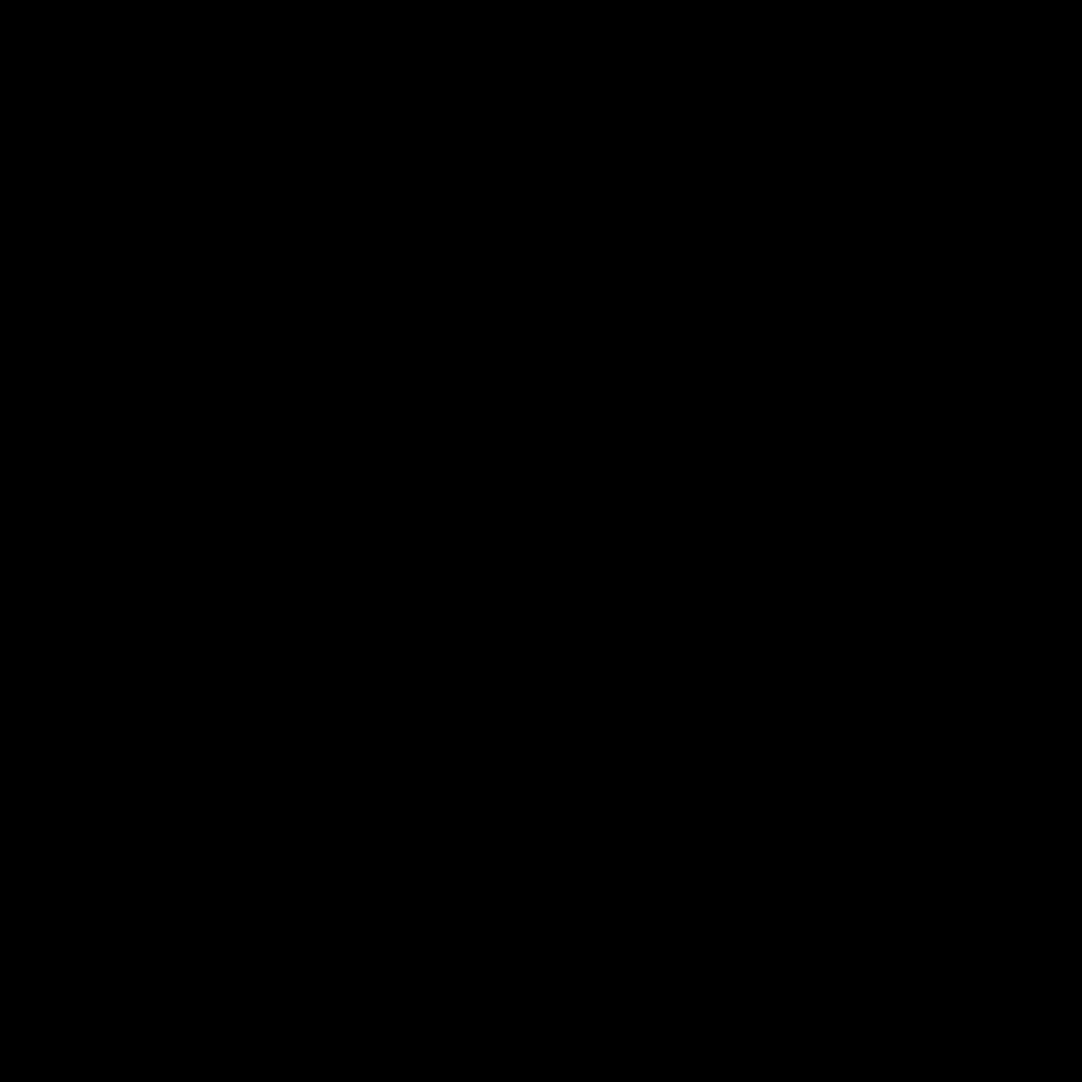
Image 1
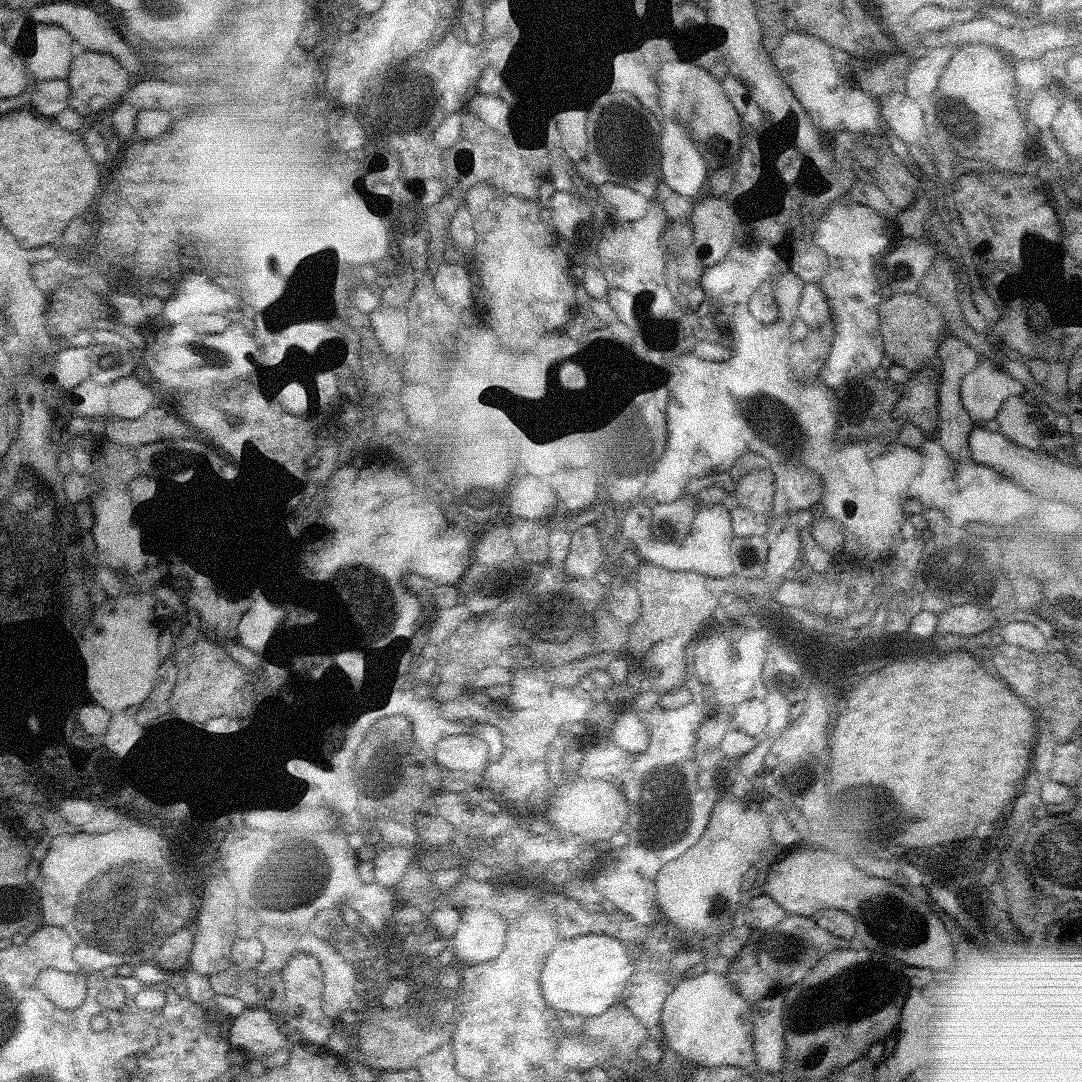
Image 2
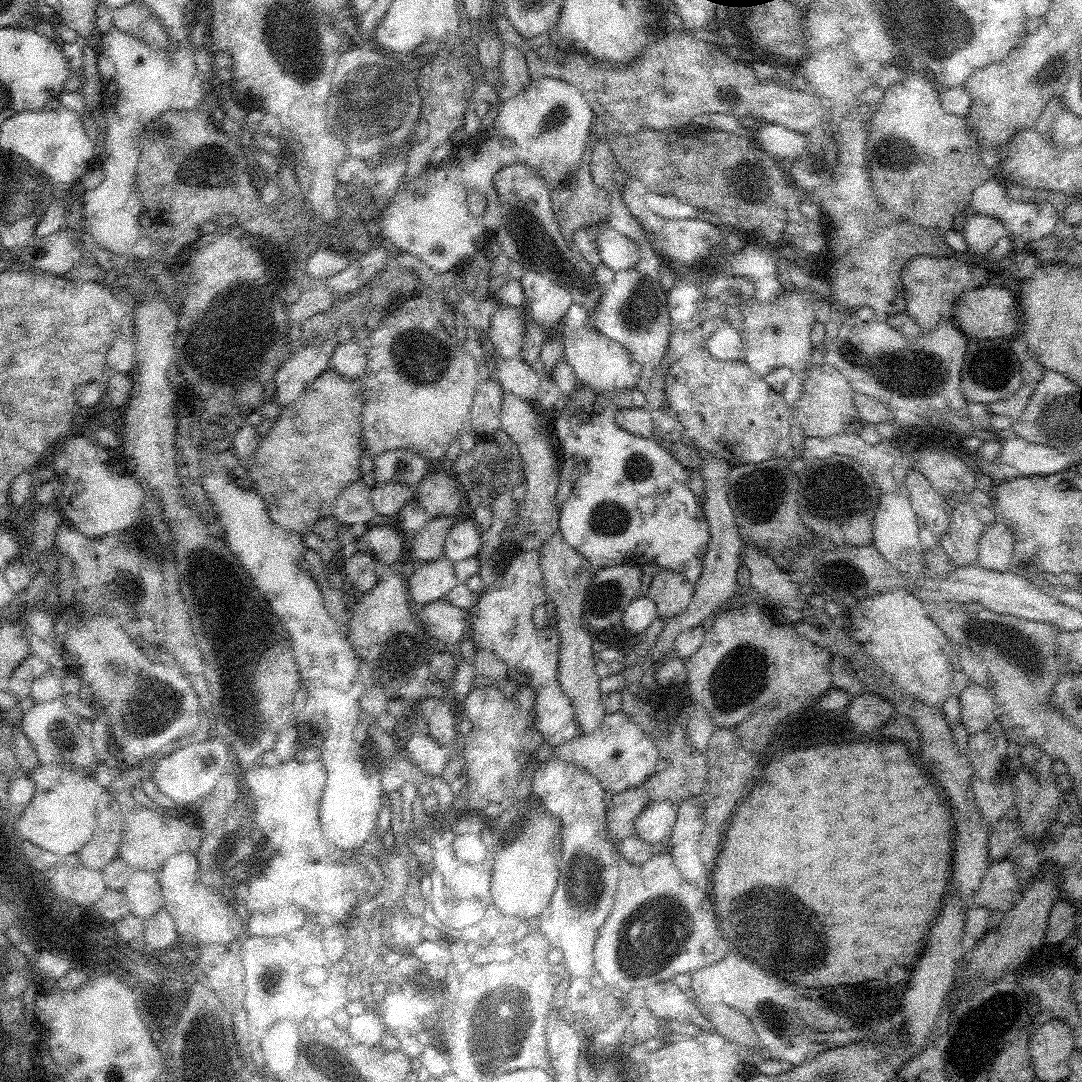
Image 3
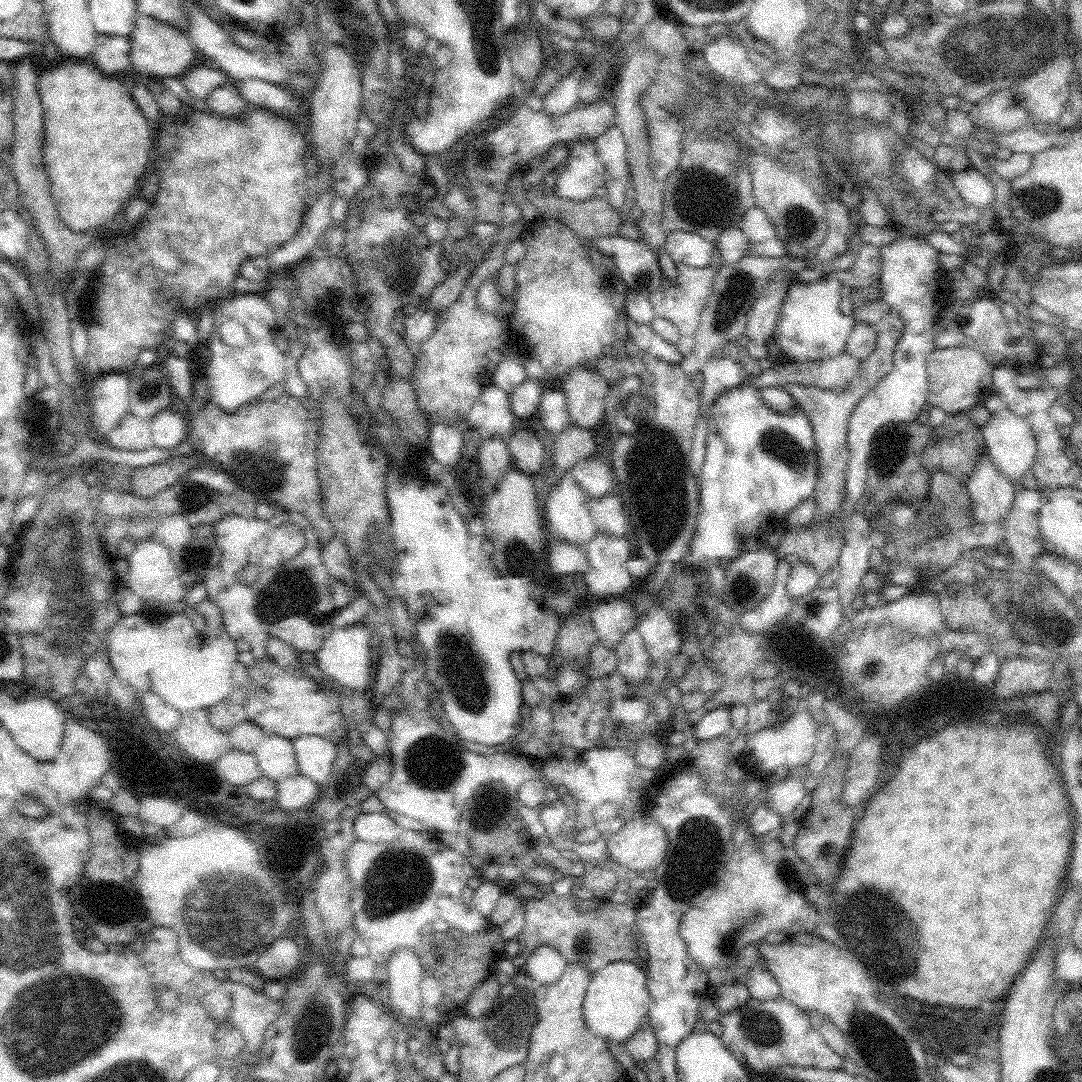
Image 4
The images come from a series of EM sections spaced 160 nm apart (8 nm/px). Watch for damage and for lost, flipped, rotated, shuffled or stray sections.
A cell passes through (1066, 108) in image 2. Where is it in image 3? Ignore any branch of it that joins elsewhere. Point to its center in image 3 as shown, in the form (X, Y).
(982, 234)

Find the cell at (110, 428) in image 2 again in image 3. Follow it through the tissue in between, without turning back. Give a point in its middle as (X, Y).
(10, 646)

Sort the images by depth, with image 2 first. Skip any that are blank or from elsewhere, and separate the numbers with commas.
2, 4, 3

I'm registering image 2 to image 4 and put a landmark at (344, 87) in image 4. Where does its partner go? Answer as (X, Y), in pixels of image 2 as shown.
(267, 60)

